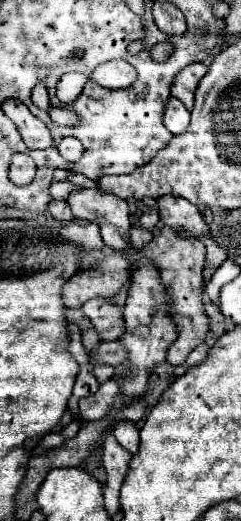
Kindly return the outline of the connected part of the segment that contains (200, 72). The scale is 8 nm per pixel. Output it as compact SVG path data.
M192 63L186 69L182 69L178 73L176 81L172 83L172 97L180 99L186 105L186 109L192 109L192 105L194 105L194 91L196 91L198 81L204 77L206 71L208 71L206 65Z

